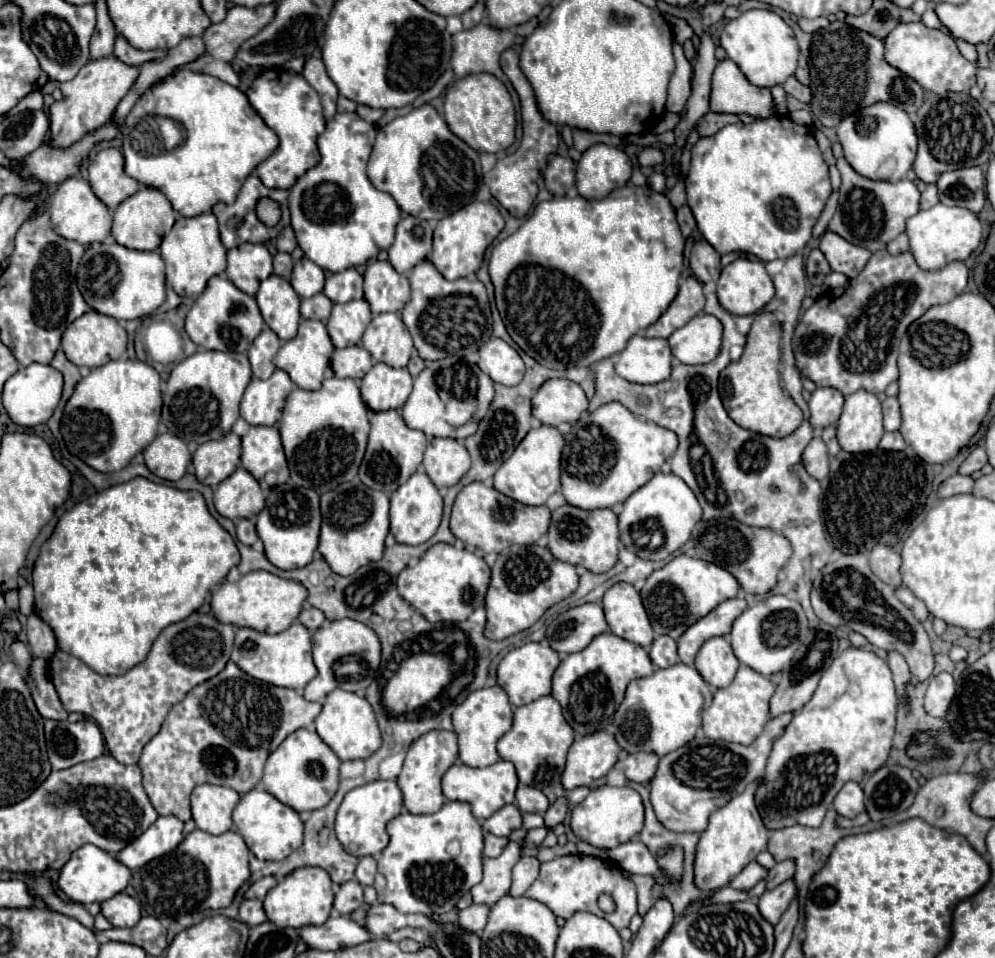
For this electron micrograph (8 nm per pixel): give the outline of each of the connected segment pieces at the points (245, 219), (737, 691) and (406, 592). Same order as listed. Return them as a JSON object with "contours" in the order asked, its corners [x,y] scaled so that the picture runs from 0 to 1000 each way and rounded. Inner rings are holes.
{"contours":[[[[252,182],[252,184],[246,188],[246,192],[244,192],[244,196],[242,196],[242,200],[240,200],[240,205],[238,205],[236,213],[232,213],[232,215],[230,215],[230,213],[220,211],[220,213],[216,213],[216,215],[214,215],[214,223],[216,223],[216,225],[218,225],[218,230],[220,230],[222,253],[226,255],[226,259],[228,259],[228,261],[232,261],[232,259],[236,259],[236,257],[240,257],[240,255],[244,255],[244,253],[266,253],[266,251],[276,248],[276,246],[282,242],[282,238],[284,238],[286,230],[290,228],[288,207],[290,207],[290,200],[288,200],[288,198],[272,198],[272,196],[266,196],[266,194],[264,194],[264,190],[262,190],[256,182]],[[264,205],[278,205],[278,207],[280,207],[278,211],[280,211],[280,215],[282,215],[284,230],[282,230],[278,236],[266,236],[266,234],[258,228],[258,223],[256,223],[256,213],[258,213]]],[[[745,695],[739,710],[731,718],[723,718],[717,727],[717,733],[711,741],[707,741],[707,762],[711,770],[717,772],[729,772],[729,775],[741,775],[741,777],[755,777],[775,749],[773,745],[773,731],[779,722],[777,712],[759,701],[753,695]]],[[[441,566],[433,570],[417,591],[403,595],[399,616],[431,649],[463,649],[469,647],[477,635],[485,633],[491,608],[493,595],[481,578]]]]}

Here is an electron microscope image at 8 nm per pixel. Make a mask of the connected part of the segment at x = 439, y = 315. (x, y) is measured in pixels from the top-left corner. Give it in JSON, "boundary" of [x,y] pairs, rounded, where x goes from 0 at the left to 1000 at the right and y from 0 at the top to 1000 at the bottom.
{"boundary":[[[431,271],[421,273],[413,282],[411,294],[415,307],[403,328],[425,376],[443,376],[457,370],[469,372],[493,353],[493,324],[485,294],[473,290],[451,294]]]}

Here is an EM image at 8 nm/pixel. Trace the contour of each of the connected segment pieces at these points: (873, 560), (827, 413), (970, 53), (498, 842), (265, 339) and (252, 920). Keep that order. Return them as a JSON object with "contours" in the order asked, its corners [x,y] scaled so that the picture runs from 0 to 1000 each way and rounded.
{"contours":[[[[881,568],[877,570],[873,578],[873,591],[881,603],[885,603],[889,610],[902,614],[906,612],[906,580],[891,568]]],[[[823,403],[813,418],[813,426],[815,426],[815,445],[819,449],[827,449],[829,445],[833,445],[833,441],[841,441],[845,434],[845,426],[847,426],[849,413],[835,403]]],[[[960,42],[960,46],[962,46],[964,54],[966,54],[974,65],[982,67],[982,52],[980,52],[978,46],[974,46],[974,44],[970,44],[970,42]]],[[[487,868],[487,887],[485,887],[485,891],[491,894],[491,896],[499,896],[510,881],[512,881],[512,875]]],[[[264,342],[262,349],[254,355],[254,359],[250,363],[250,378],[252,378],[254,390],[258,395],[266,397],[276,388],[274,372],[278,370],[280,363],[282,363],[282,355],[270,342]]],[[[258,937],[246,939],[240,948],[240,958],[242,958],[242,962],[246,962],[250,967],[258,967],[258,965],[266,962],[268,956],[266,956],[266,950],[264,950],[264,942],[258,939]]]]}

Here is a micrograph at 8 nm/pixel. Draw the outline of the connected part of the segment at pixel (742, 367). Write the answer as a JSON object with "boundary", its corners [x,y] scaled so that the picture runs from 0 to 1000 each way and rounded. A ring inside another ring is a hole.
{"boundary":[[[775,326],[761,328],[753,349],[747,372],[743,378],[735,378],[723,395],[723,411],[731,432],[749,449],[757,449],[775,457],[787,457],[797,453],[805,441],[805,426],[791,413],[783,401],[783,380],[785,380],[785,336]]]}

